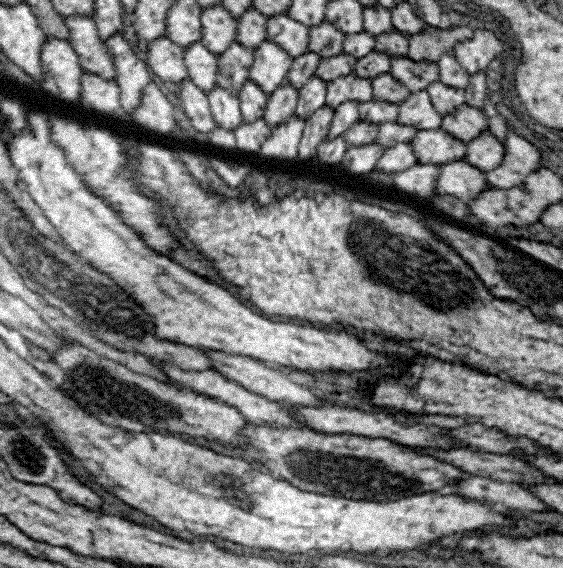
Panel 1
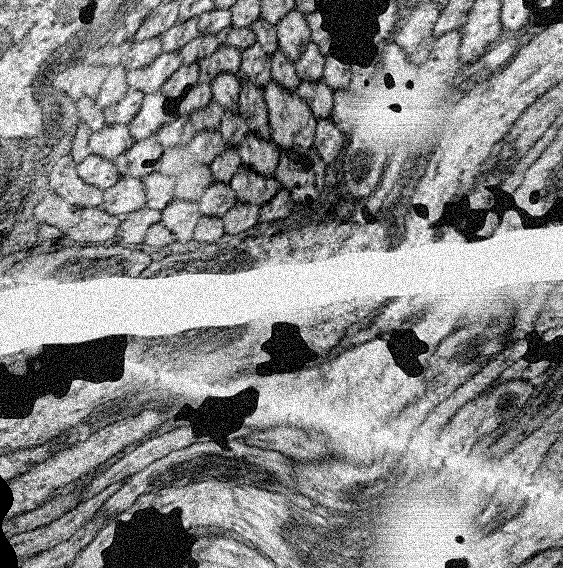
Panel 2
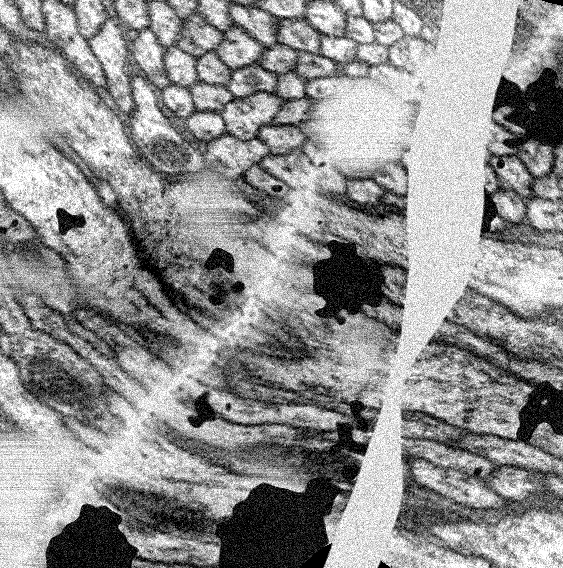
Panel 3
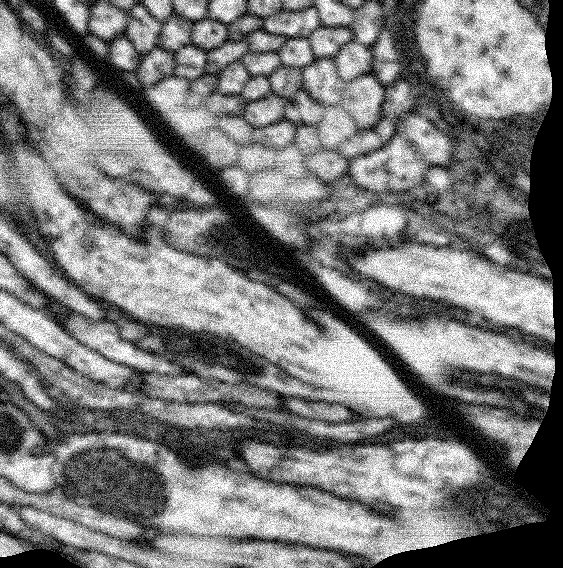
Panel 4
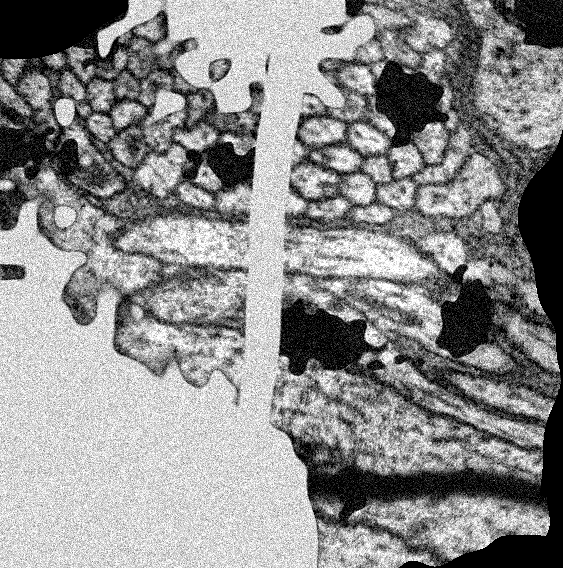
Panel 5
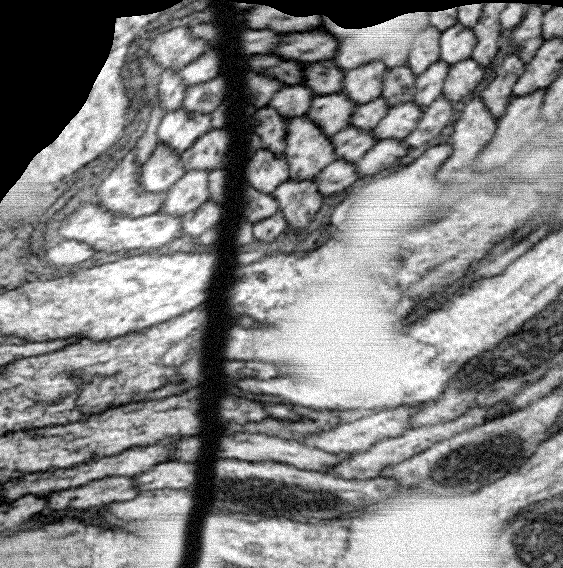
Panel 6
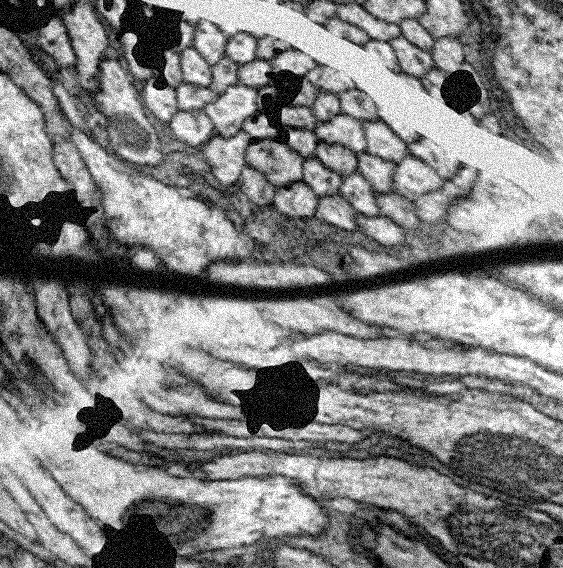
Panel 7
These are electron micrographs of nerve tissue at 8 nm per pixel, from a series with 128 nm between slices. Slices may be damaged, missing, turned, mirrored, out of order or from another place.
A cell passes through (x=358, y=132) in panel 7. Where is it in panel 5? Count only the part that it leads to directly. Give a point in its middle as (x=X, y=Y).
(x=315, y=131)

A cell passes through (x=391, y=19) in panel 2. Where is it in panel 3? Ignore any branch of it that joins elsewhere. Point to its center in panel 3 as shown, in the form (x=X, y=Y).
(x=133, y=12)

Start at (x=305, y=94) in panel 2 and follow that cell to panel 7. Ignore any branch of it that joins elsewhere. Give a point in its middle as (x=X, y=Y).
(x=190, y=97)

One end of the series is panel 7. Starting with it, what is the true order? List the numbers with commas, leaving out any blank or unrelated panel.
7, 4, 5, 3, 6, 1, 2

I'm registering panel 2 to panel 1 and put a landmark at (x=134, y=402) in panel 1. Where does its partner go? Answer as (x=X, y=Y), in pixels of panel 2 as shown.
(x=469, y=434)

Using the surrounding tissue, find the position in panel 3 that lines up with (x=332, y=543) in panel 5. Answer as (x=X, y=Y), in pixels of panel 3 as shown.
(x=419, y=555)

